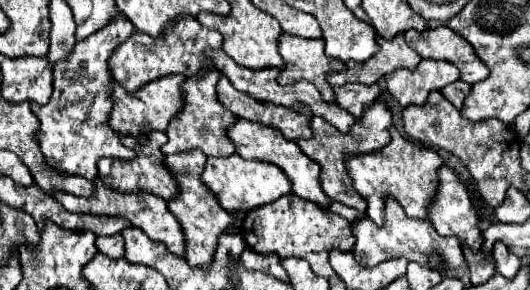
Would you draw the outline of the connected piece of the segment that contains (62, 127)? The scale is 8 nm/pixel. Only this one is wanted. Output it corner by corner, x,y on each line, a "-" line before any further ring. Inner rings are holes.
115,16
107,26
103,26
103,30
91,34
91,38
77,40
73,52
55,64
51,100
43,106
35,106
35,102
31,102
31,110
39,118
35,140
39,142
41,152
53,170
63,170
67,174
93,180
97,176
99,158
111,156
131,160
135,156
135,150
125,148
119,142
119,134
107,126
107,114
111,112
111,72
107,58
115,46
133,34
133,30
135,28
131,22
127,22
127,18

